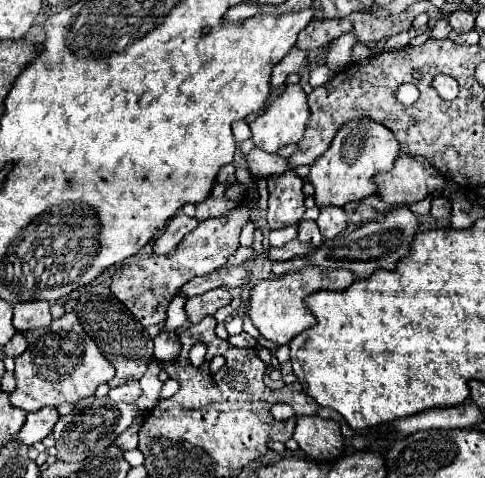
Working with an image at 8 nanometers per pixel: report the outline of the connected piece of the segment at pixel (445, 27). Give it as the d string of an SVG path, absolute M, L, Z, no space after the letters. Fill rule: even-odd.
M440 19L440 21L436 21L436 25L432 27L432 33L430 33L430 37L432 39L444 39L444 37L448 37L450 35L450 25L448 25L448 21L446 19Z

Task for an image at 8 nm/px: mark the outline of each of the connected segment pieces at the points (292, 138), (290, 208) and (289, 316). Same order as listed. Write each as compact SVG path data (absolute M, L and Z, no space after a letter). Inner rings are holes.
M286 85L282 95L278 95L264 111L262 115L258 115L256 121L250 123L252 129L252 139L256 143L256 147L266 149L268 153L276 153L276 149L280 145L288 145L288 143L298 143L304 133L306 133L306 125L310 121L310 109L306 103L306 93L300 85Z
M292 169L282 173L282 175L268 179L268 193L270 193L268 225L270 225L270 229L282 229L282 227L288 227L288 225L296 225L302 219L302 215L306 213L306 205L304 205L306 197L302 193L302 185L304 185L304 181Z
M306 265L298 271L286 273L286 277L272 277L264 279L258 285L250 289L250 307L248 315L254 323L254 327L272 343L286 345L292 341L294 335L302 333L304 329L312 327L316 323L314 315L304 307L304 297L308 297L314 291L320 289L332 289L342 291L354 281L354 273L348 273L348 269L318 269L312 265Z

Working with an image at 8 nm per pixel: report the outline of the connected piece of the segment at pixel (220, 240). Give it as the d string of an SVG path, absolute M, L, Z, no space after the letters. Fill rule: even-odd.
M238 207L238 209L232 209L228 215L206 219L180 241L174 253L150 255L146 259L138 257L138 259L126 261L122 267L114 271L110 291L134 313L134 317L144 327L166 321L166 307L172 301L172 297L178 293L178 289L196 275L208 275L224 267L228 257L240 247L238 237L250 213L252 213L250 207Z

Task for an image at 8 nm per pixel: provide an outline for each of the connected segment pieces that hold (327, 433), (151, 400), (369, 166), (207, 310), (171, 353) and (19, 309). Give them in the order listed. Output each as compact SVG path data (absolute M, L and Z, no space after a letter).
M302 415L296 419L294 439L304 453L316 461L332 461L344 451L340 425L332 419Z
M150 363L144 377L140 379L142 395L134 401L138 407L150 407L150 405L158 403L158 395L160 395L160 389L162 389L162 383L158 381L158 373L160 373L158 363Z
M368 117L348 121L346 125L342 125L342 129L338 129L328 151L322 157L318 157L314 165L310 167L308 181L316 189L314 193L316 205L318 207L326 207L326 205L342 207L350 201L358 201L368 195L374 195L372 175L378 171L390 171L398 153L400 153L398 139L382 123L370 121Z
M212 289L212 291L206 291L202 295L196 295L196 297L190 297L184 305L186 309L186 317L192 325L200 323L206 315L214 315L220 307L228 305L232 301L232 295L224 289Z
M160 333L154 339L154 357L162 359L162 361L170 361L174 357L178 357L180 353L180 343L178 343L178 335L176 333Z
M26 301L22 305L14 305L14 329L30 331L30 329L46 327L50 323L52 323L52 315L48 301Z

